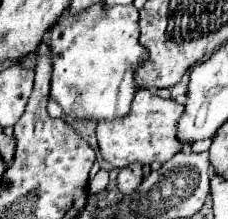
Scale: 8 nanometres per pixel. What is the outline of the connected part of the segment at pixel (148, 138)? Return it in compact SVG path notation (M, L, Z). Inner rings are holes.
M138 89L130 107L130 113L114 119L114 121L100 121L96 127L96 139L98 149L102 157L112 167L126 167L130 163L144 163L150 165L152 161L166 163L170 157L174 157L184 147L174 137L178 115L182 115L182 105L178 105L172 99L160 99L150 89Z

